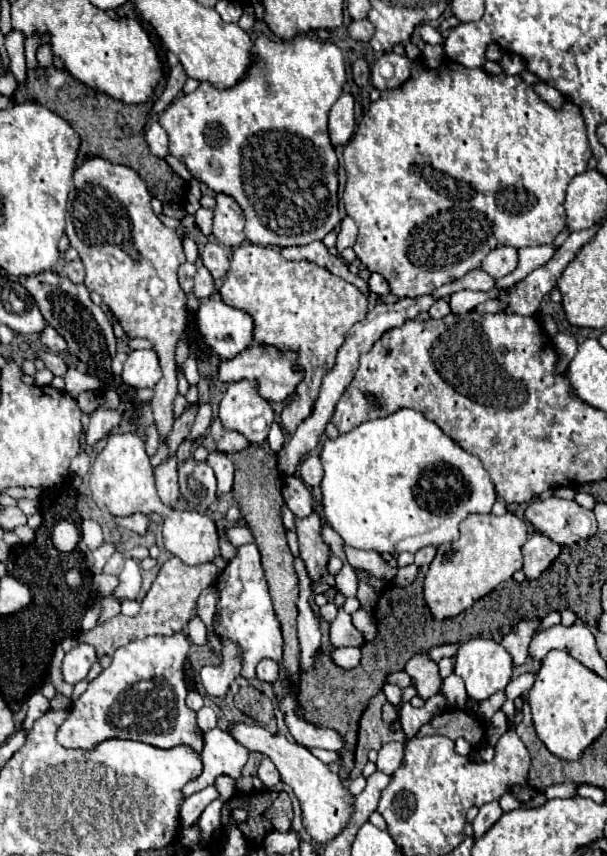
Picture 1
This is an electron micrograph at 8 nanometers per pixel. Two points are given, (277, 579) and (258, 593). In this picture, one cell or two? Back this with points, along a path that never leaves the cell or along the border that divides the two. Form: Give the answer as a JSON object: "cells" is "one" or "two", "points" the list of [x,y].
{"cells":"two","points":[[255,543],[261,556],[262,568],[269,586],[273,607],[281,624],[283,663],[285,668]]}

